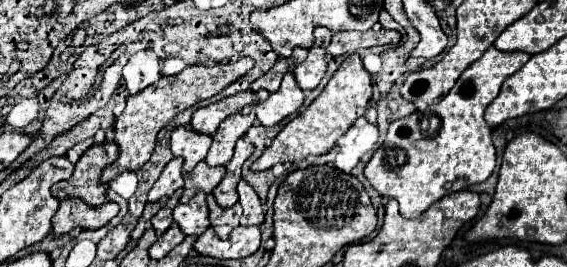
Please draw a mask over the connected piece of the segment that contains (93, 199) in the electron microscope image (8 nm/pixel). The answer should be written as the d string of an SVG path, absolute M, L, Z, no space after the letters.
M102 142L90 146L76 162L74 174L52 186L52 194L62 198L82 198L90 206L100 206L106 202L106 186L100 182L102 170L118 158L116 142Z

